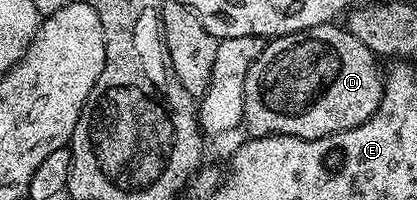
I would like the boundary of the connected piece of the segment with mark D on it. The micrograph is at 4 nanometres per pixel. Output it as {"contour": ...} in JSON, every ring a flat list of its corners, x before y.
{"contour":[[336,23,315,25,285,37,271,38,265,44,262,55,254,59,242,82,242,125,244,121,252,137,286,135,297,137,299,141,313,141,358,127,378,111,385,78,382,69,380,73,381,62,366,43,350,35,347,27,340,26,339,29,338,26]]}

